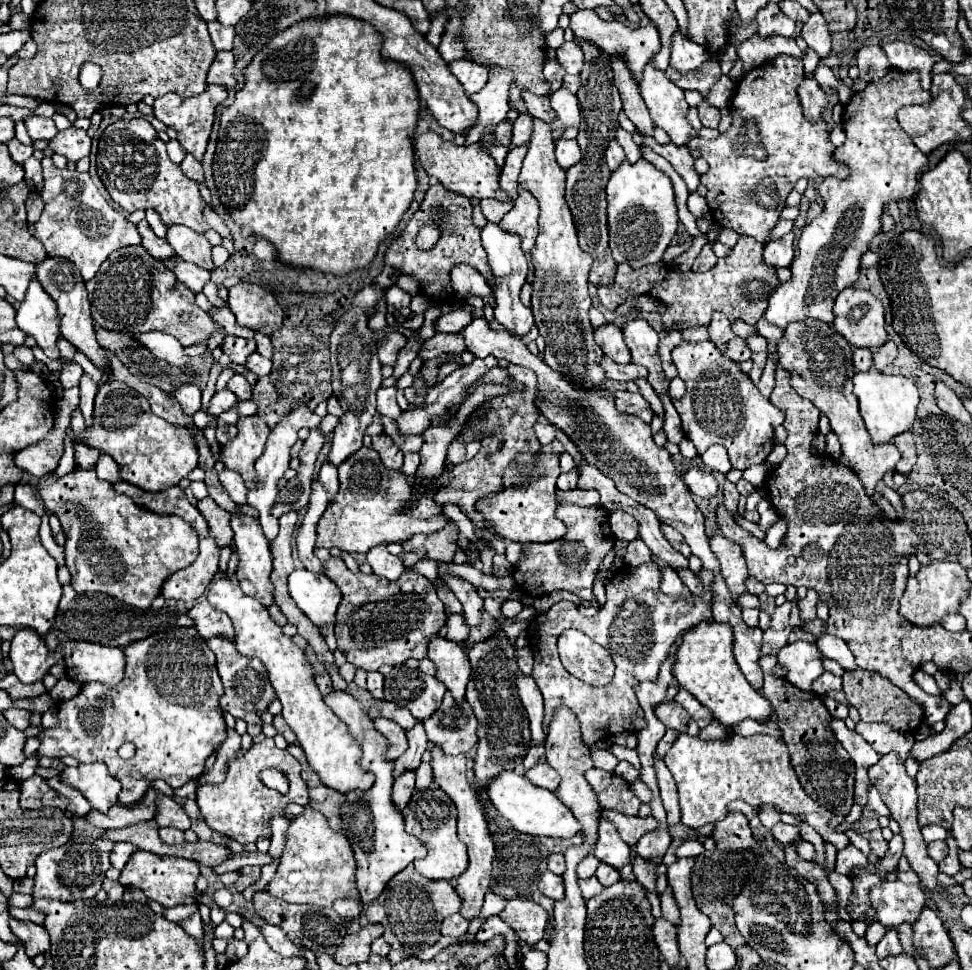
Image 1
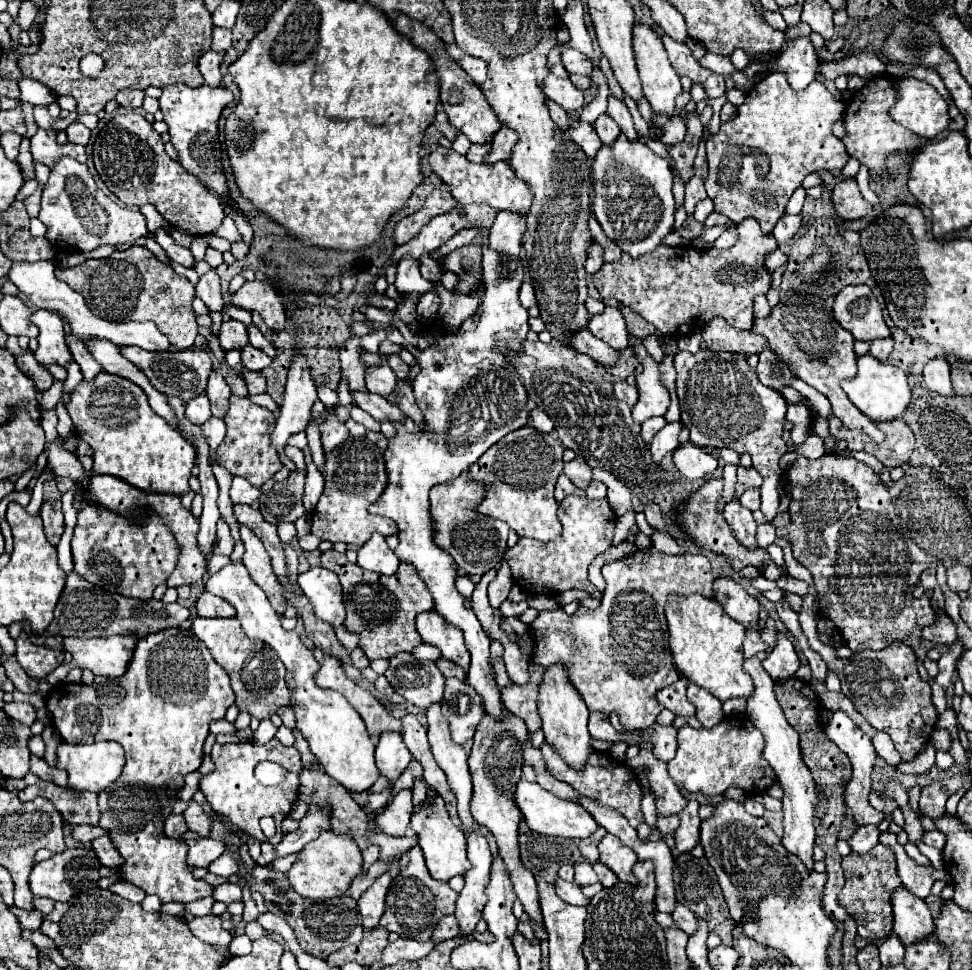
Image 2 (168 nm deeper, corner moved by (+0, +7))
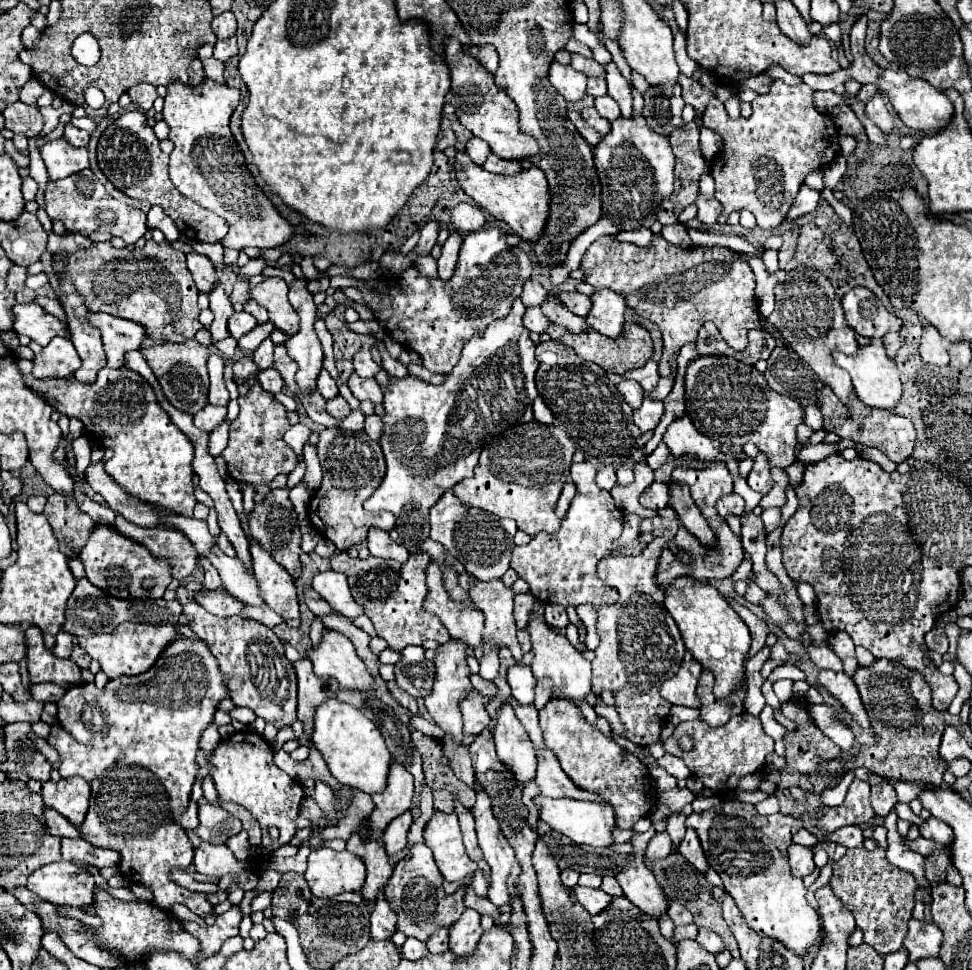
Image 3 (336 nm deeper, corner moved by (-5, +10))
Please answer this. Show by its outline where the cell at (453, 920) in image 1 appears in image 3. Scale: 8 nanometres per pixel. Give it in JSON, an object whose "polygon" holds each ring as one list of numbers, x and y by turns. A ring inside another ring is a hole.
{"polygon":[[446,927,438,929,436,933,432,933,432,937,428,939,428,951,430,953,444,953,448,951,448,937,450,937,450,931]]}

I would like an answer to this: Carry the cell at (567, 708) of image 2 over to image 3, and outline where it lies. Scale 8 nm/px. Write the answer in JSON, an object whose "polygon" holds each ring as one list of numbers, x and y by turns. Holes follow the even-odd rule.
{"polygon":[[532,621,528,625,528,633,532,637,532,651,534,651,534,661,532,661,532,673,538,681,550,679,552,681,552,699,566,699,574,705,580,701,586,701,590,693,590,661,586,661,580,651,570,645,570,641,558,633,554,633,544,621]]}

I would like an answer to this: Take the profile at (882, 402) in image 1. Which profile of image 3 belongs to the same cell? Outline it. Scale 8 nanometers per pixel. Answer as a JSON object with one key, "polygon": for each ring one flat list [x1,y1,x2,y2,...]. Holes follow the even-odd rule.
{"polygon":[[872,341,870,345,866,347,860,347,856,355,848,357,844,353,832,353,834,355,834,361,838,367,846,369,852,377,852,385,854,385,854,391,858,395,858,399,868,405,868,407,878,407,878,409,888,409,892,411,900,399,902,399,902,381,900,381,900,373,898,373,898,367,894,363,894,359,888,359,886,357,886,351,882,347,880,341]]}

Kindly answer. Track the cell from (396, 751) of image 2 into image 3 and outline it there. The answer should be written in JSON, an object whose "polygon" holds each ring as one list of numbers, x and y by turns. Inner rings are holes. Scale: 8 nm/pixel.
{"polygon":[[392,759,390,773,388,773,388,783,384,793,372,795,376,809,370,815,370,833,376,833,376,837,382,837,382,829,400,813,410,809,412,803,412,775,400,763,398,759]]}

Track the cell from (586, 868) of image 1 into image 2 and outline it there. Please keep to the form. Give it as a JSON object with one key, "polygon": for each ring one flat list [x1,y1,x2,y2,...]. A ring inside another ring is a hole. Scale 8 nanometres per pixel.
{"polygon":[[577,864,575,866,575,882,579,886,589,886,597,882,597,874,593,872,591,864]]}

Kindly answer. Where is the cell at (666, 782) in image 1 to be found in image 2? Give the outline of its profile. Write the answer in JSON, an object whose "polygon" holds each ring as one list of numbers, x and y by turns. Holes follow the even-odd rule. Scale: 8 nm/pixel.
{"polygon":[[689,802,687,808,679,814,681,816,681,824,675,832,675,848,679,852,693,852,693,848,699,842,699,804,697,802]]}

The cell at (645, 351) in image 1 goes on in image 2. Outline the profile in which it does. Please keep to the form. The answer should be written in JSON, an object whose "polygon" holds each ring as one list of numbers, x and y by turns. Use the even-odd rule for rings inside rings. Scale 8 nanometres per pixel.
{"polygon":[[635,340,635,354,637,360,643,364,643,374,637,376,637,390,639,390,639,400,633,406,633,420,635,422,645,422,647,418,653,416,663,416,669,406,669,392,661,386,659,382,659,364,645,352,643,340]]}

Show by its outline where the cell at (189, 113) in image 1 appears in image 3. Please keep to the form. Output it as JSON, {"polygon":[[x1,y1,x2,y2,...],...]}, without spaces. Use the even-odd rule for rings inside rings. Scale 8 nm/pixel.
{"polygon":[[212,79,196,87,178,81,168,85,162,115,170,127,168,139,174,143,174,151,170,153,170,179,184,197,212,209,230,223,230,231,222,239,222,245,238,251,244,247,280,247,290,239,292,227,256,187,246,169,244,155,230,133,228,121,238,101,240,89,212,83]]}

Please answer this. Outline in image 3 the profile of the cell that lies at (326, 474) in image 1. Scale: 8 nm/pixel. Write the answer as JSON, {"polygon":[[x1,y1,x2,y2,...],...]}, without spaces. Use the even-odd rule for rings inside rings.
{"polygon":[[338,395,338,397,334,397,334,399,330,399,330,401,326,403,326,411,328,411,330,417,342,421,344,417,350,415,350,405,346,403,346,399,344,399,342,395]]}

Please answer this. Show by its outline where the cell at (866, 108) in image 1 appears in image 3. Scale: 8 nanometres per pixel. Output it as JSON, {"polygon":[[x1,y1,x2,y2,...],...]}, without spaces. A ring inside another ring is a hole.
{"polygon":[[878,91,876,95,872,95,872,99,866,103,866,111,864,113,884,133,892,133,896,129,898,115,886,107,886,95,884,93]]}

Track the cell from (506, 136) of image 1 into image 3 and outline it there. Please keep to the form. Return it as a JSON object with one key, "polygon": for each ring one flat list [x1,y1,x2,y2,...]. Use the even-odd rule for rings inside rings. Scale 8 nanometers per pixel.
{"polygon":[[472,137,472,139,466,143,466,155,468,155,476,165,484,165,486,157,490,155,490,147,488,147,486,141]]}

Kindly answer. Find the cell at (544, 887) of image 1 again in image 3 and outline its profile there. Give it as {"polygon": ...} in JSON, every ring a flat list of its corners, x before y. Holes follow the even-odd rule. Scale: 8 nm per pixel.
{"polygon":[[576,885,572,887,578,903,590,913,590,915,596,915,600,913,600,909,606,909,608,907,608,901,612,899,608,893,604,893,602,889,592,889,592,887,582,887,582,885]]}

